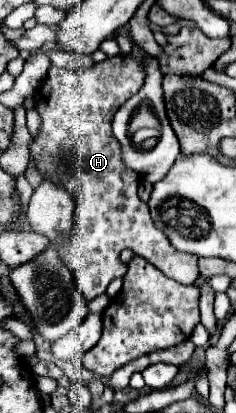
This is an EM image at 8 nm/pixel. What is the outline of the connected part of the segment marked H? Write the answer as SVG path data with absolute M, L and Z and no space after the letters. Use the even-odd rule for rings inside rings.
M134 46L132 54L108 58L82 72L50 66L36 94L36 110L42 126L30 144L30 154L46 180L52 180L76 198L72 242L70 250L62 250L62 258L72 268L78 290L88 302L104 294L112 278L124 276L124 264L120 260L124 248L134 250L180 284L194 284L200 276L198 258L176 252L164 232L152 224L148 206L136 194L140 180L136 172L124 168L120 144L112 134L112 116L142 86L144 68L140 52Z

